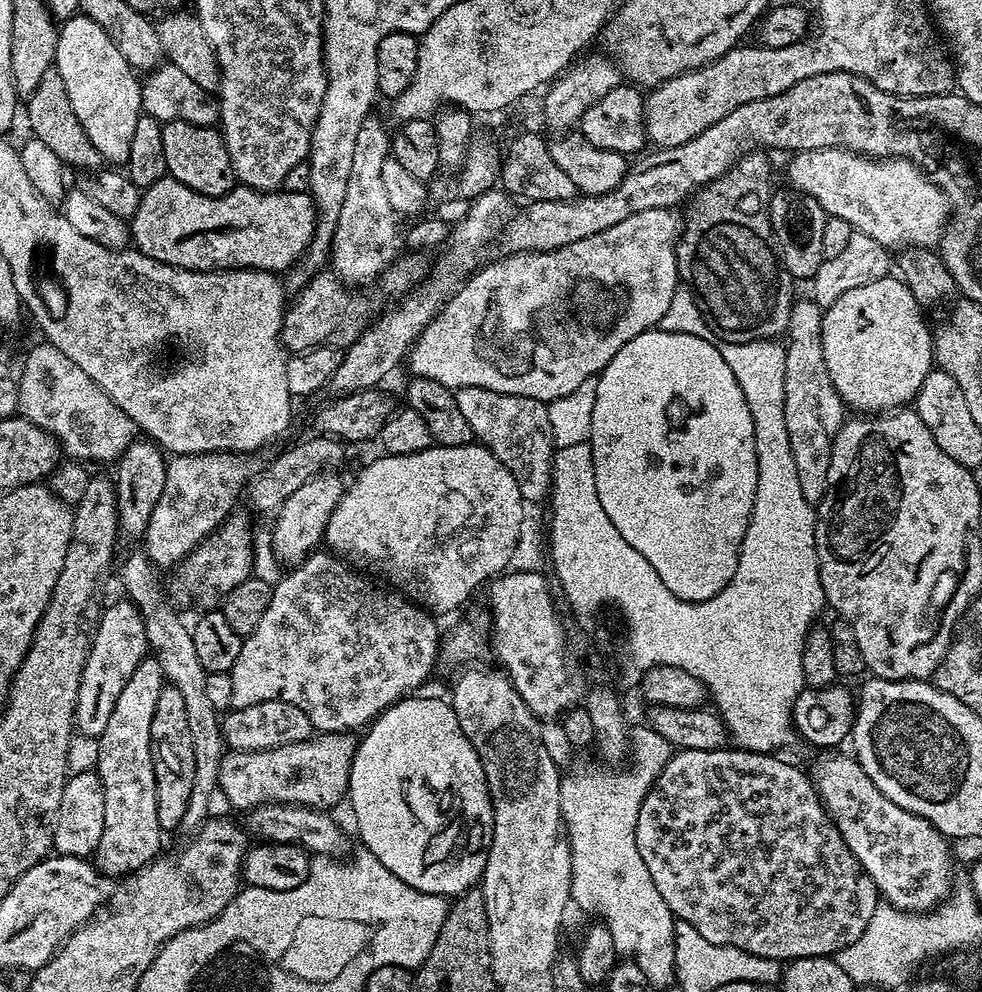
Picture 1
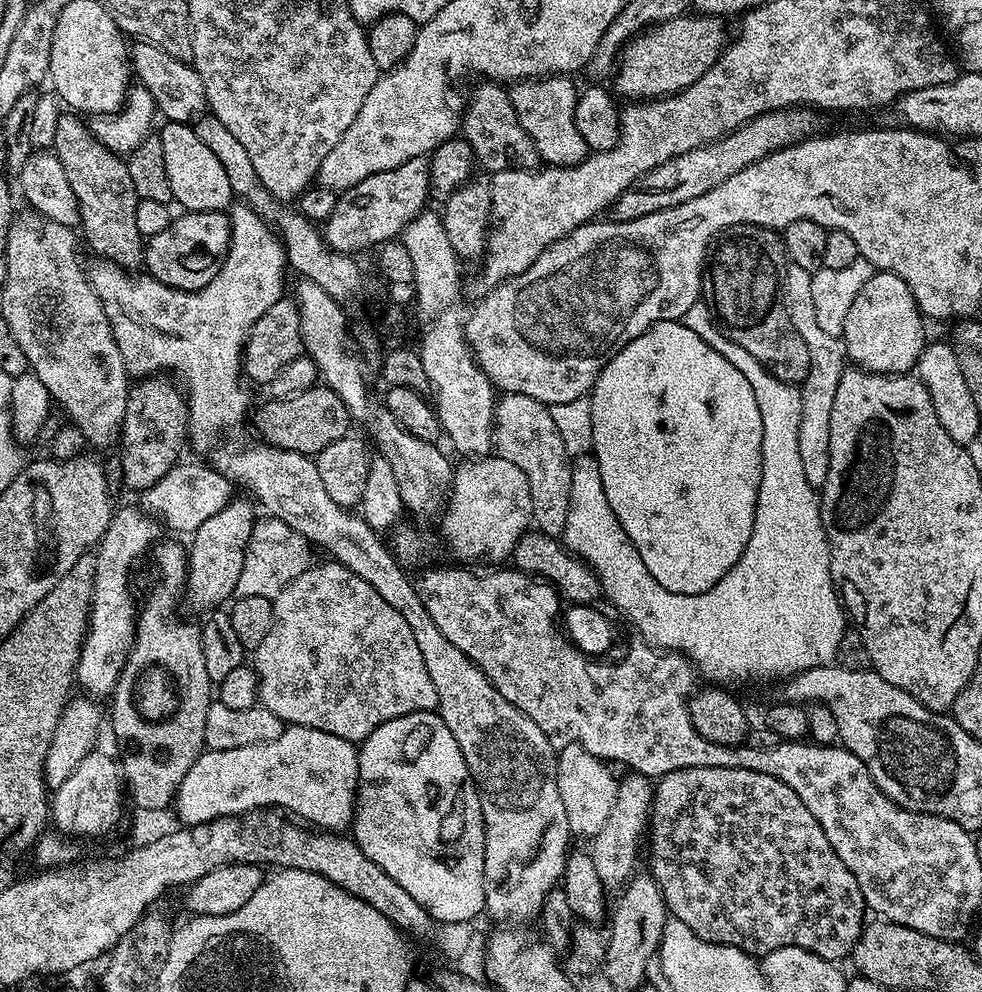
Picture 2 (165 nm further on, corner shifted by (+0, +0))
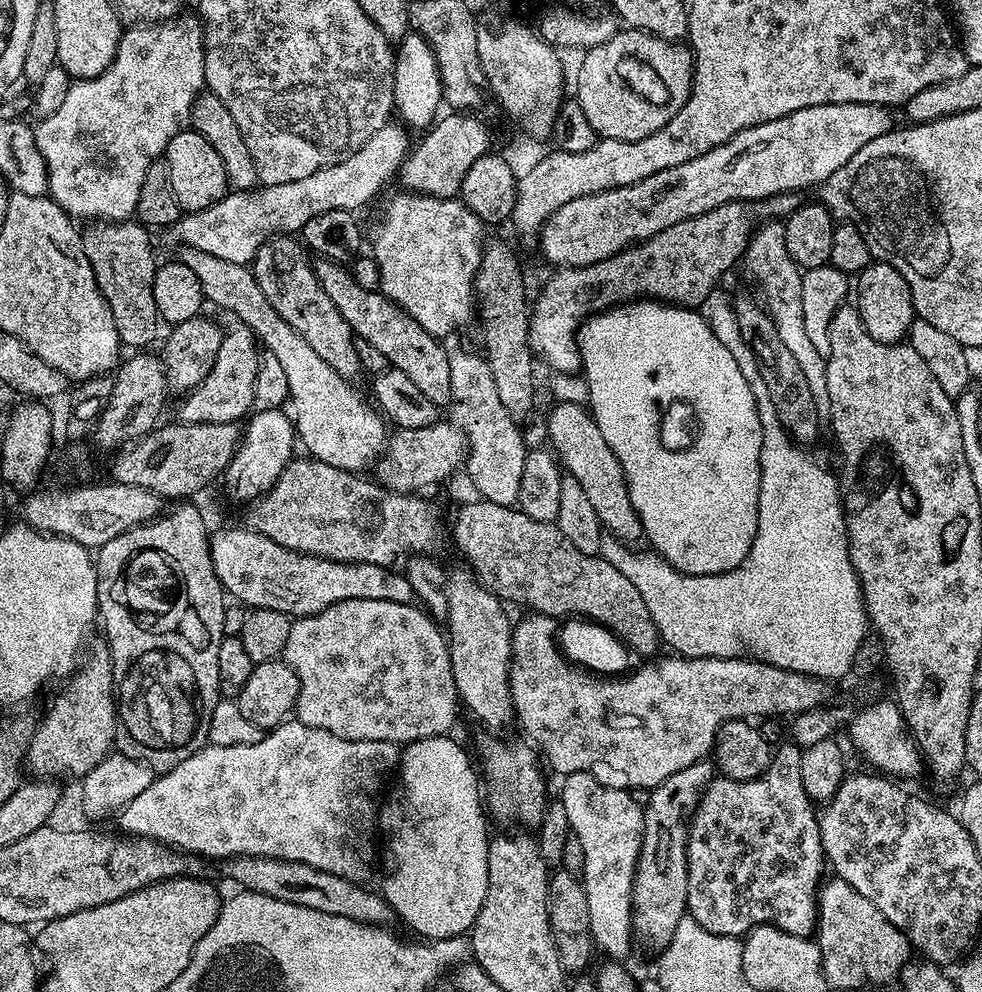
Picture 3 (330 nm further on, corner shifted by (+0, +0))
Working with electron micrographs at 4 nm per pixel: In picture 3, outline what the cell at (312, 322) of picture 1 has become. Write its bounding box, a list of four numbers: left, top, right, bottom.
[179,326,262,424]

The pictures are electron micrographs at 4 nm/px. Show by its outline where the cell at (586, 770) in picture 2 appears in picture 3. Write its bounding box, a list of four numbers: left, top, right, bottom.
[558,772,644,962]

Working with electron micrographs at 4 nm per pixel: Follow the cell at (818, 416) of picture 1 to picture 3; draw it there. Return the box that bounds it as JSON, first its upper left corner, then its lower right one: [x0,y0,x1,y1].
[742,222,830,422]

